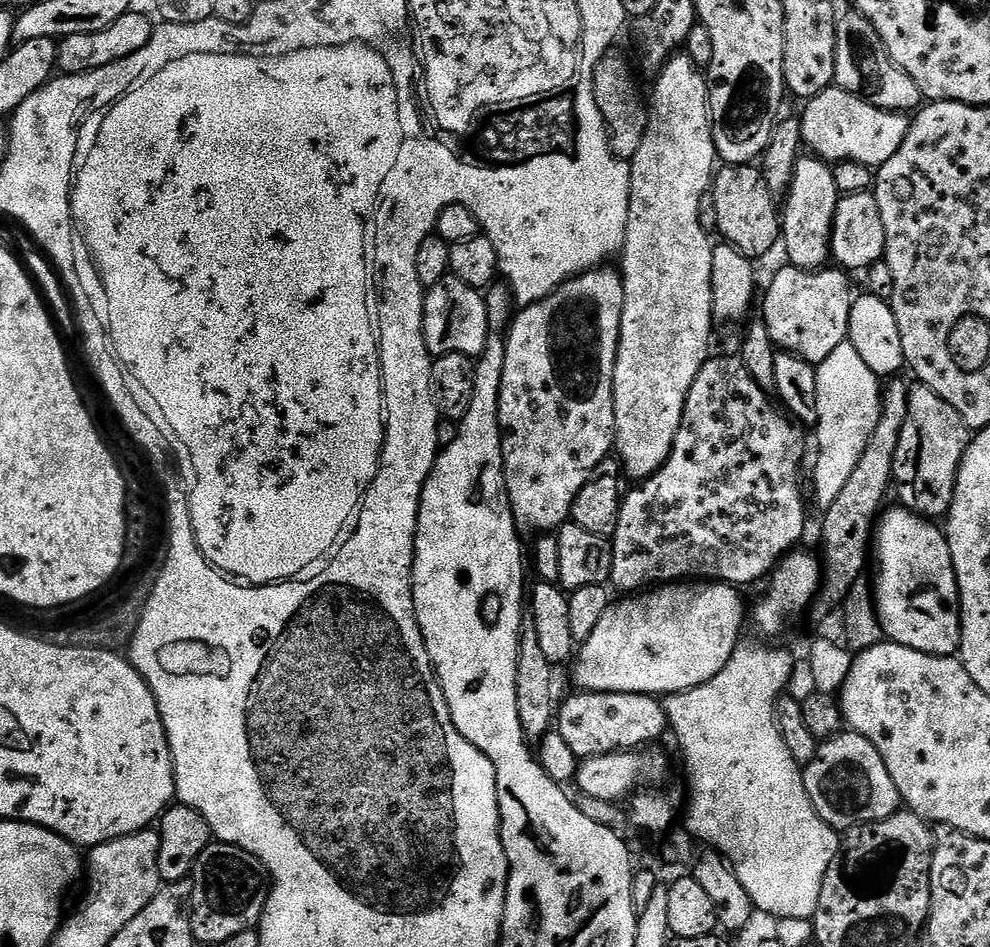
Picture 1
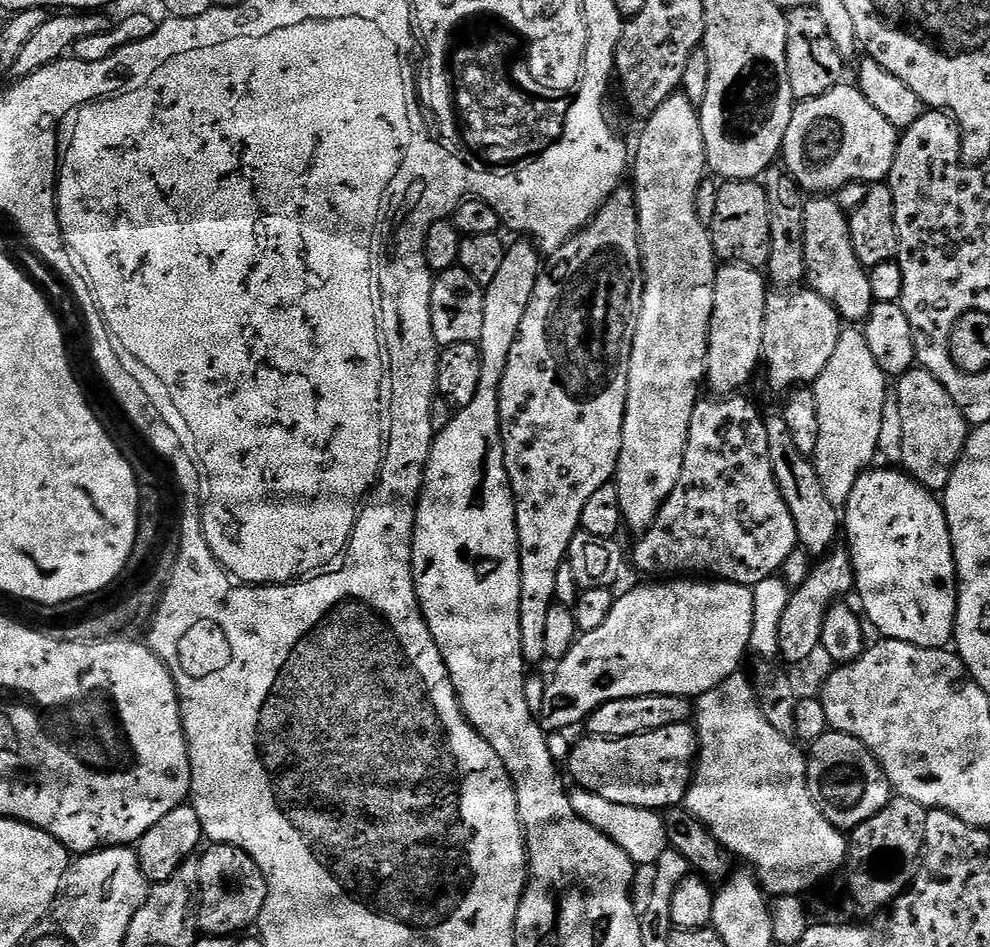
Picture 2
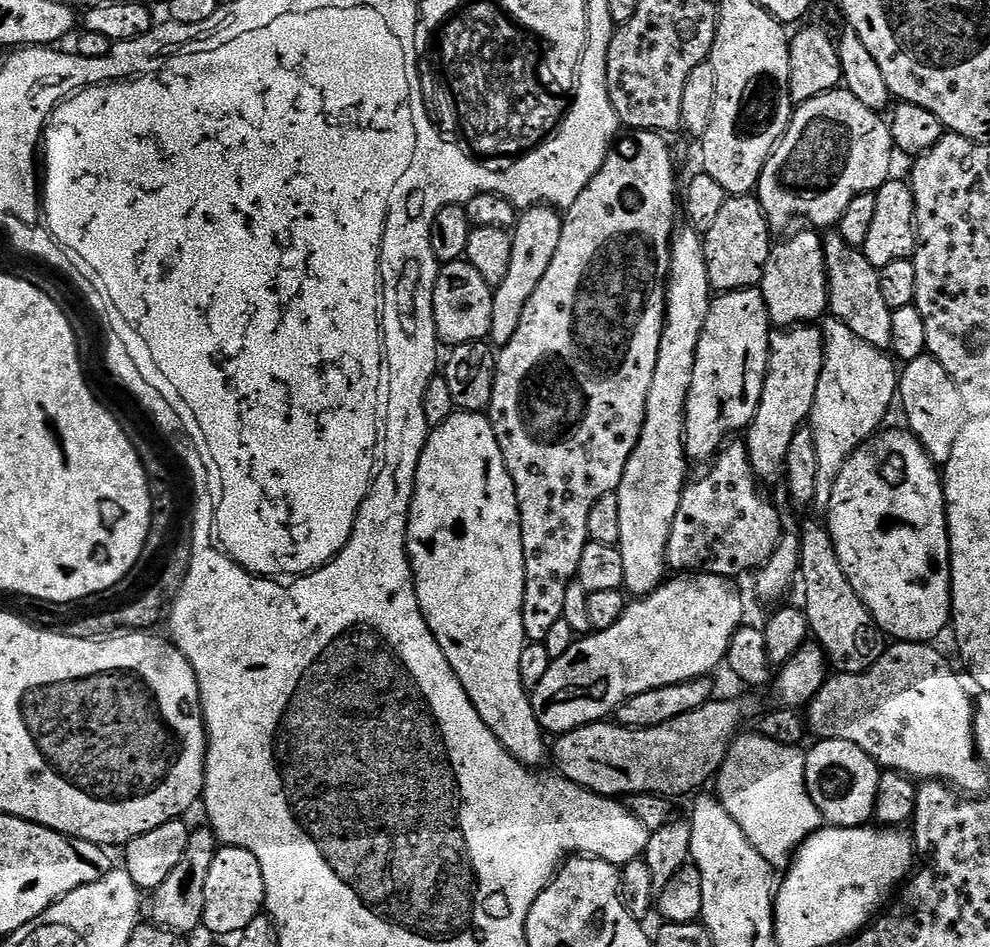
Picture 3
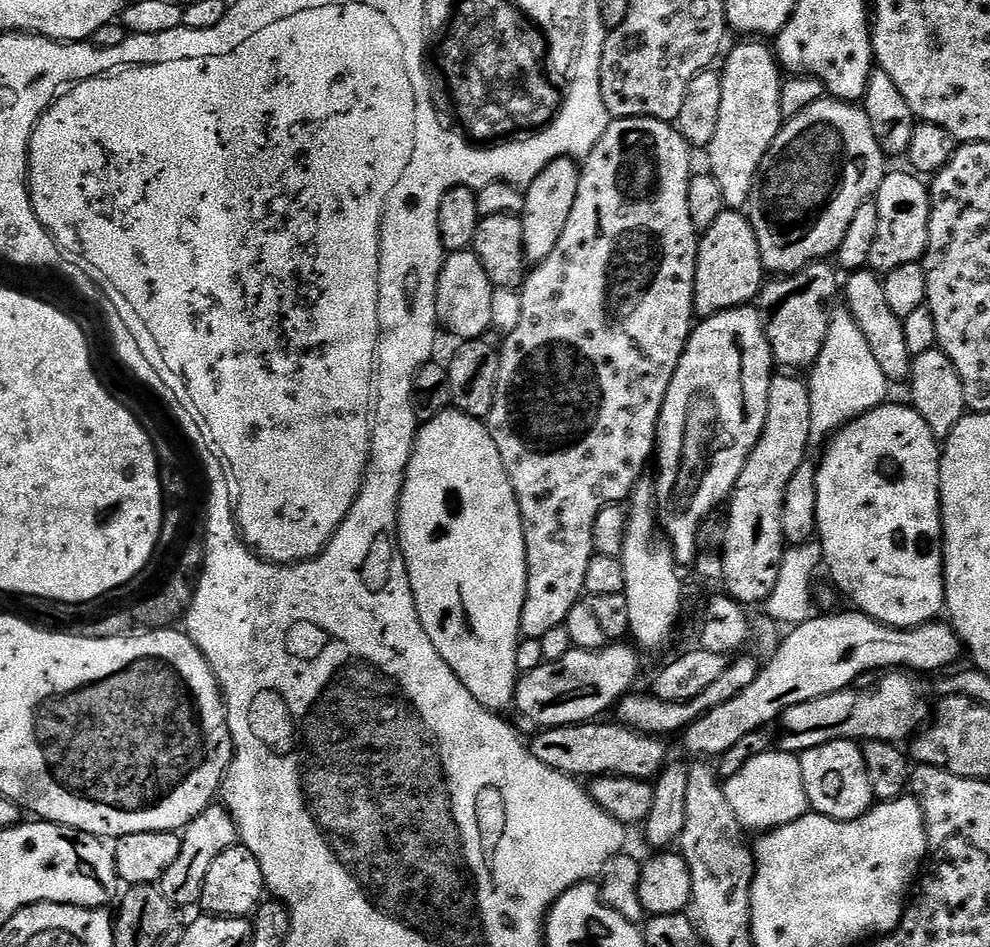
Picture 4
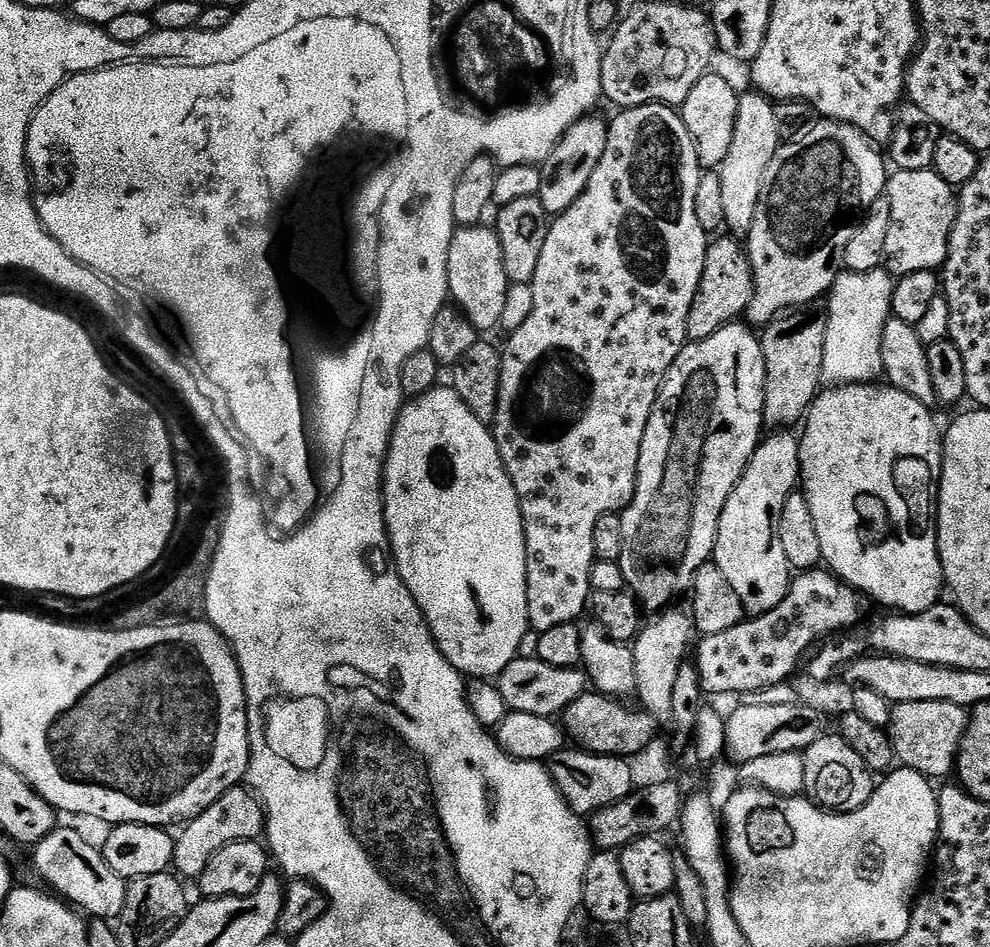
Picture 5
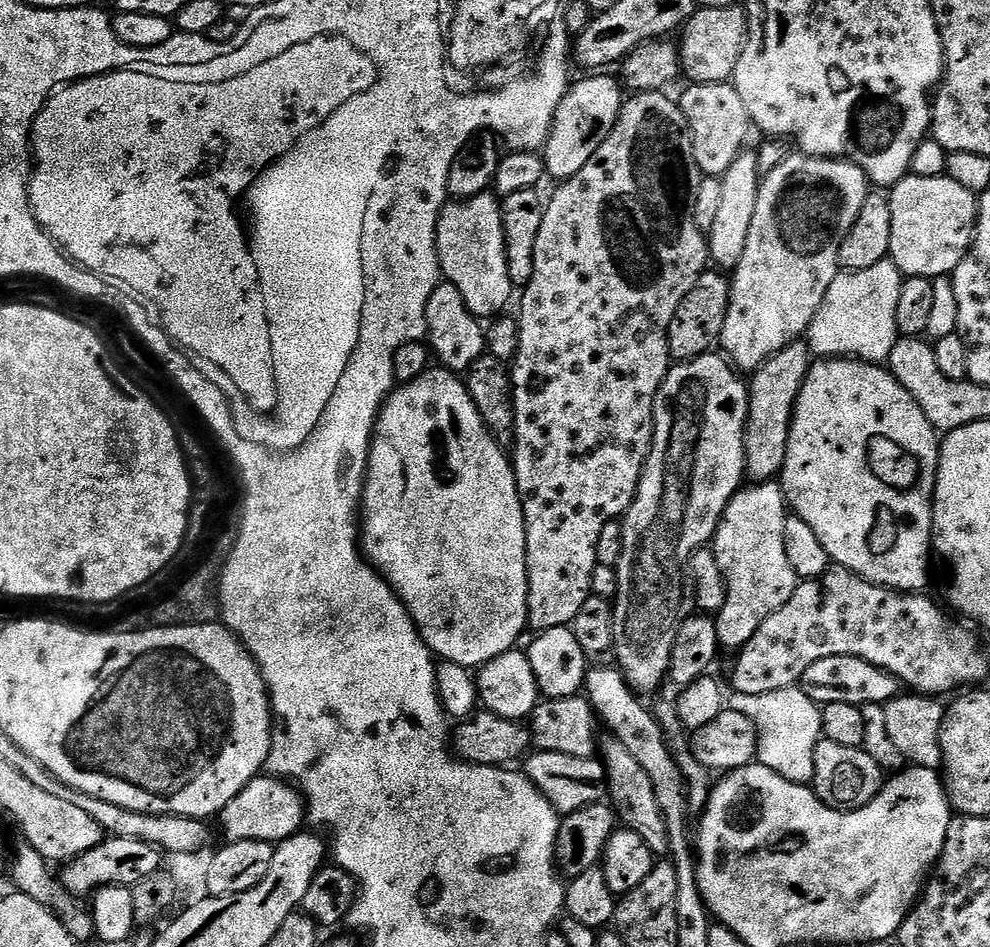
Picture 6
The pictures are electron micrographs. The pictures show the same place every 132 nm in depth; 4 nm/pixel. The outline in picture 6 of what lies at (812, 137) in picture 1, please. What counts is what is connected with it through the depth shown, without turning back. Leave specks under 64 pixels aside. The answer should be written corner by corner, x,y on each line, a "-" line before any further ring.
790,154
782,166
761,179
758,206
754,206
750,235
746,237
746,254
742,254
742,262
738,262
730,276
730,306
719,343
723,355
741,373
755,372
775,352
797,343
807,333
814,314
818,314
818,306
822,306
822,298
826,298
826,290
830,290
830,282
842,271
838,258
842,238
846,238
854,222
858,222
862,202
866,202
869,194
867,174
843,158

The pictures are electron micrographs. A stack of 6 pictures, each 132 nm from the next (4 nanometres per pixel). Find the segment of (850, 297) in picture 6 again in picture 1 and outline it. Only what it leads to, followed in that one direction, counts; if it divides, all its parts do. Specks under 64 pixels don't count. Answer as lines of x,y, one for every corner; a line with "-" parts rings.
845,342
830,354
821,364
816,365
818,374
818,422
814,425
816,444
820,453
816,456
816,477
812,480
812,496
817,509
830,507
834,498
846,486
858,458
866,450
870,438
880,421
882,407
882,380
862,362
858,350

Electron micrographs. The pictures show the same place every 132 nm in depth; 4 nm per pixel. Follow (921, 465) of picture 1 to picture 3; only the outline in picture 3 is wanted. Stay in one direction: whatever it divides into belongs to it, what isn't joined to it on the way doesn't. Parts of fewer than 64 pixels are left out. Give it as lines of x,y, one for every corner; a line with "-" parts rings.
927,354
907,361
898,376
898,404
904,407
904,416
908,419
907,431
918,438
934,463
944,465
970,417
966,406
962,406
962,394
958,394
954,378
946,374
942,362

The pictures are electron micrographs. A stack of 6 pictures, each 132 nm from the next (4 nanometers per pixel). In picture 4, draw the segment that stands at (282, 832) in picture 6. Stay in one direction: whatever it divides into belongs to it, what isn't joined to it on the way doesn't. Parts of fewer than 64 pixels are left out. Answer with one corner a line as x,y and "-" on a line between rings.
214,802
206,810
202,810
202,814
198,814
198,818
194,818
187,828
183,829
178,858
158,882
162,894
166,894
166,898
170,898
170,902
177,906
199,905
202,886
206,882
206,870
210,870
214,858
218,858
222,850
230,850
230,846
237,844
239,838
232,813
223,803

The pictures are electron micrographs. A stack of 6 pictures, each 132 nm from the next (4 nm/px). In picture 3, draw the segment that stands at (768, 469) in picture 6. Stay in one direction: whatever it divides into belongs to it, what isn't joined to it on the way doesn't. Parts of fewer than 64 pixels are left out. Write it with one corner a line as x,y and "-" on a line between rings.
807,231
796,232
785,240
777,239
770,258
766,258
766,270
758,287
766,302
769,321
777,329
819,321
829,311
824,242
819,231

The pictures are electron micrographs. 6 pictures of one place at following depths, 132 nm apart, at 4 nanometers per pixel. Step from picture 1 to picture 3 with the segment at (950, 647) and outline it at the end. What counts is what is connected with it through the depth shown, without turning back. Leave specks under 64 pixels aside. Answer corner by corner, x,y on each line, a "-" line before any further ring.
903,427
900,428
892,428
889,432
877,431
876,435
868,439
865,444
859,444
854,454
850,454
846,466
842,466
834,482
834,490
827,507
826,527
832,536
838,562
841,563
846,578
850,580
850,585
854,586
862,602
869,608
881,631
896,642
932,642
944,627
946,629
949,627
952,619
952,551
948,537
948,513
944,507
944,485
941,469
928,457
918,438

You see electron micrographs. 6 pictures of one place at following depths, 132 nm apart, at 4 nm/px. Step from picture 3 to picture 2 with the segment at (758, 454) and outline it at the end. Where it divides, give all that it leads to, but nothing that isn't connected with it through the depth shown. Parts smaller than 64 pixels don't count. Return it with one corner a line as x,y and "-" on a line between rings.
776,290
768,297
766,306
766,322
762,330
762,357
763,367
768,367
768,380
781,394
787,393
793,388
815,385
816,379
826,370
826,362
834,355
834,346
838,346
838,338
842,331
840,315
836,313
836,307
826,298
811,290

